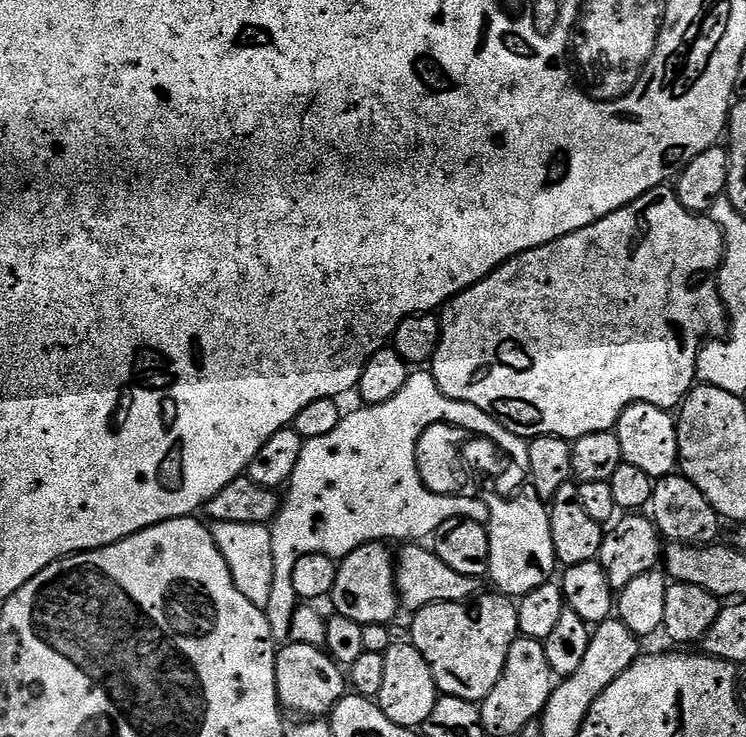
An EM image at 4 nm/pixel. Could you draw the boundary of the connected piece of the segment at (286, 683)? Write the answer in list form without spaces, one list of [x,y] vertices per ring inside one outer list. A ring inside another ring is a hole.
[[[285,643],[276,654],[276,689],[281,705],[304,718],[327,717],[346,694],[345,673],[323,647],[292,643]]]

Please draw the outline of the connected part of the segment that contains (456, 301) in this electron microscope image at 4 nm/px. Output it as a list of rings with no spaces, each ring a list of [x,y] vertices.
[[[661,186],[654,190],[650,190],[646,194],[642,194],[642,198],[638,198],[634,202],[630,202],[618,210],[614,210],[614,214],[606,214],[606,218],[602,218],[598,222],[594,222],[582,230],[574,230],[574,234],[566,234],[562,238],[558,238],[546,246],[538,246],[534,250],[526,250],[522,254],[518,254],[513,260],[506,261],[502,267],[494,269],[484,280],[478,281],[474,286],[470,286],[465,292],[460,292],[455,298],[448,301],[438,316],[440,321],[440,341],[436,347],[436,353],[433,354],[430,361],[430,371],[434,378],[434,382],[438,386],[438,390],[442,390],[442,394],[446,394],[458,402],[466,402],[470,406],[478,406],[478,410],[482,410],[488,418],[491,418],[493,421],[496,419],[497,422],[505,428],[505,433],[507,433],[508,436],[522,436],[525,438],[557,436],[558,438],[571,442],[578,438],[582,438],[586,434],[610,432],[615,429],[618,418],[622,414],[622,410],[626,410],[628,404],[637,404],[638,402],[646,402],[647,404],[653,404],[659,408],[667,408],[669,410],[679,409],[684,397],[692,391],[694,385],[697,383],[696,359],[698,358],[701,348],[704,347],[709,338],[723,337],[728,330],[728,312],[724,308],[724,303],[720,297],[720,285],[716,281],[720,271],[720,264],[723,260],[724,235],[720,227],[712,221],[711,215],[686,210],[686,206],[682,206],[682,202],[678,202],[675,187]]]

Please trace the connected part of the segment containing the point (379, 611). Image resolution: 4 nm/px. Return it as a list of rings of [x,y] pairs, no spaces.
[[[384,542],[364,544],[358,550],[354,550],[339,561],[336,570],[336,581],[332,587],[330,603],[333,604],[335,615],[354,618],[359,624],[387,624],[393,623],[398,609],[398,593],[396,591],[396,565],[394,563],[394,552],[391,552],[389,545]]]

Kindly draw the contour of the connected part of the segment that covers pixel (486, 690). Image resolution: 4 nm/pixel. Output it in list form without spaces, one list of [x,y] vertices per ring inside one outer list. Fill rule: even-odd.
[[[503,594],[491,595],[481,595],[475,602],[431,604],[421,608],[411,617],[412,636],[410,636],[410,642],[420,651],[422,658],[426,658],[426,662],[434,674],[437,689],[443,695],[483,702],[490,694],[490,690],[494,690],[494,686],[502,674],[504,663],[510,654],[510,646],[518,639],[520,627],[518,626],[516,604]]]

